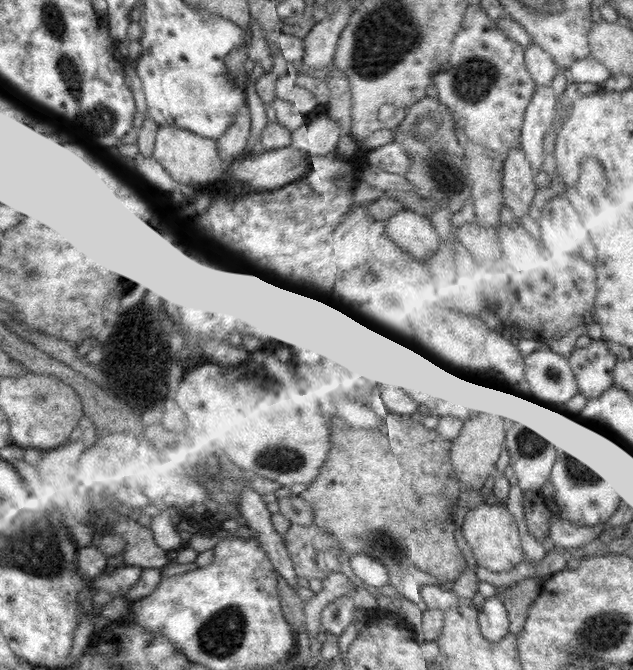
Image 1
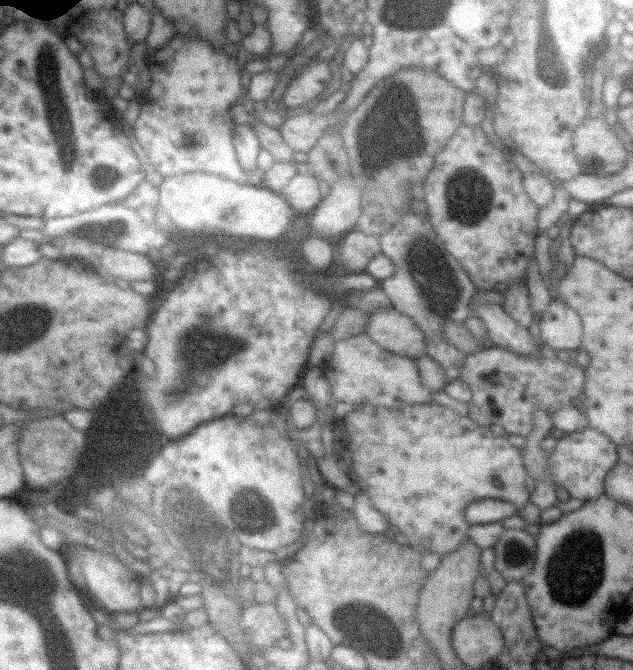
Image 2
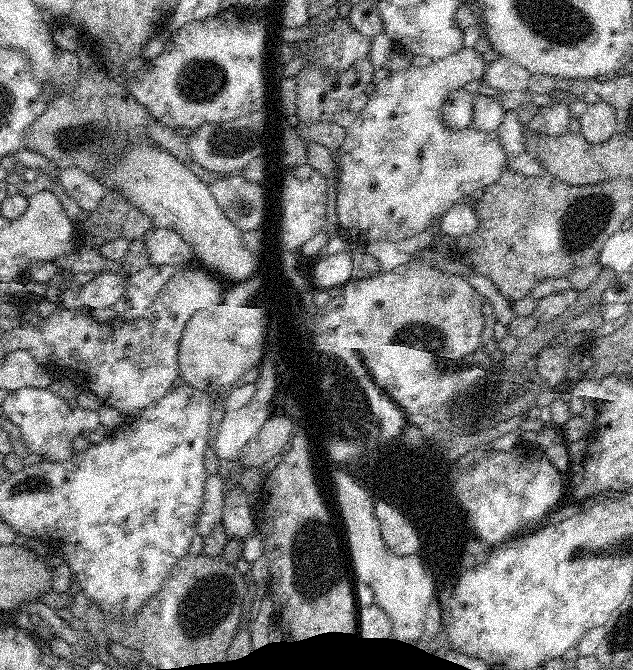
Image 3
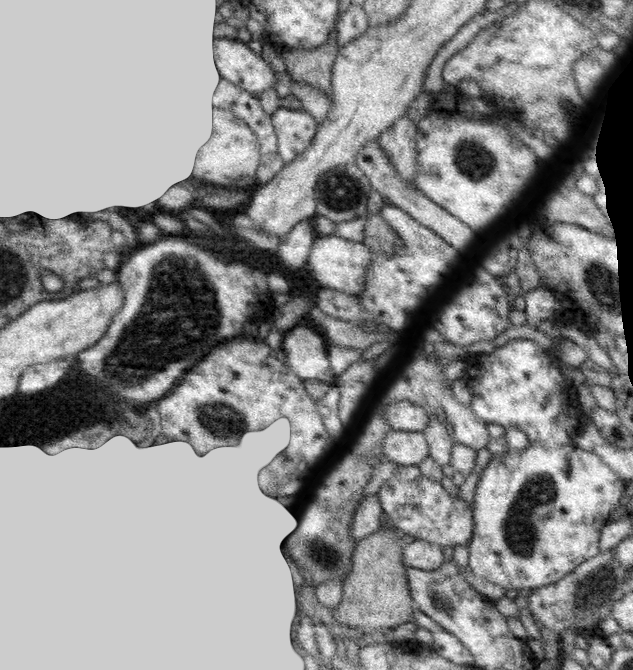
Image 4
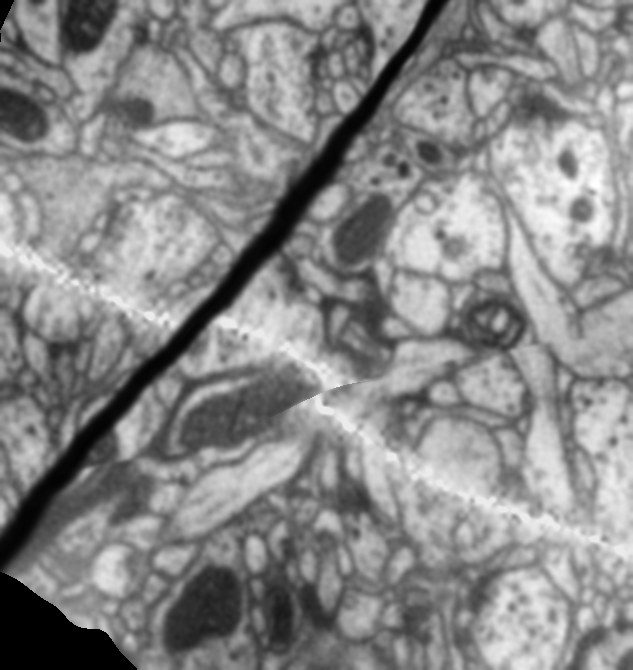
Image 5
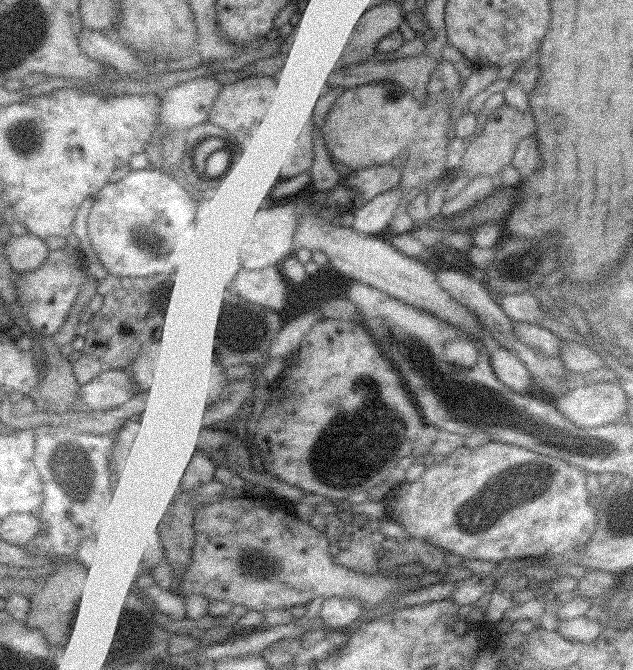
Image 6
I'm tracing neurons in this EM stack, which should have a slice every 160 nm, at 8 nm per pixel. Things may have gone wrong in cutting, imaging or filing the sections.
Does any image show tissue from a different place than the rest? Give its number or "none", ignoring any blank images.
none

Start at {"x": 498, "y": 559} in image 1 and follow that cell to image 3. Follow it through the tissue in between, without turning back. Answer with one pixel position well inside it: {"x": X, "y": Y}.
{"x": 599, "y": 123}

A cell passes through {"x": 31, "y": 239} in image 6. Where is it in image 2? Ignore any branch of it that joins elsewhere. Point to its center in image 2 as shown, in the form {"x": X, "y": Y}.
{"x": 561, "y": 327}

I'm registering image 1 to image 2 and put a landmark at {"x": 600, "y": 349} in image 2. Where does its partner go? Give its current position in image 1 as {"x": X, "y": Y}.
{"x": 608, "y": 250}

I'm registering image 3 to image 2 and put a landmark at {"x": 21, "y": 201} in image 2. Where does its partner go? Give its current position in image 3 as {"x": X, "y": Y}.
{"x": 184, "y": 532}

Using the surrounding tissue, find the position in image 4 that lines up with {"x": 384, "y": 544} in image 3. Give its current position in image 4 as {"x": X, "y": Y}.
{"x": 19, "y": 366}

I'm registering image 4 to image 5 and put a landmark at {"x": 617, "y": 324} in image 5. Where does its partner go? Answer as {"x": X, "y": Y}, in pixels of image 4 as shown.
{"x": 381, "y": 85}

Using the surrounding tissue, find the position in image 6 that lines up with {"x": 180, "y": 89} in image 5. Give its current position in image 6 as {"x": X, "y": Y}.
{"x": 54, "y": 564}

